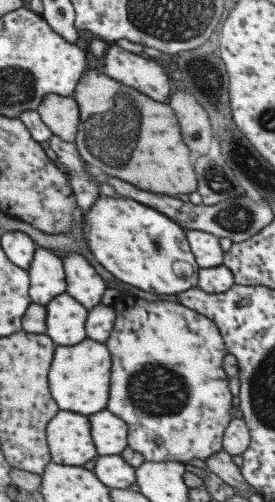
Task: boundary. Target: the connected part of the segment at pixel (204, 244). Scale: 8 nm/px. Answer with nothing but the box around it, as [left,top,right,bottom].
[185,230,222,268]

